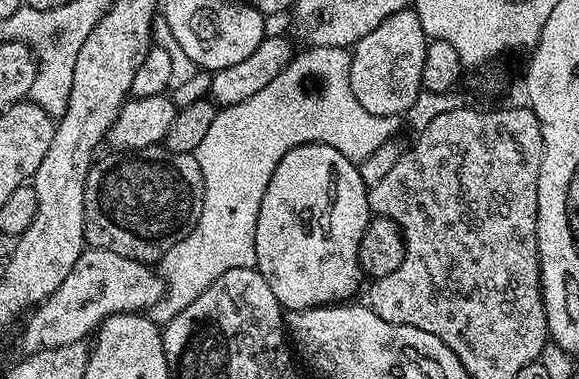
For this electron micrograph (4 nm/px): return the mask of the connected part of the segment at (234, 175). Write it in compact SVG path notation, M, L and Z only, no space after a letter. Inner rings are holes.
M311 45L303 48L303 50L303 53L299 57L297 54L288 63L288 67L284 67L284 71L280 71L280 75L276 75L276 79L272 79L272 83L268 83L268 87L264 87L264 91L256 91L256 95L252 95L252 99L244 99L244 103L240 103L239 105L228 105L219 108L214 114L214 118L208 127L208 132L204 135L204 139L200 139L200 147L194 150L194 158L200 163L200 175L204 179L202 210L198 216L198 222L194 224L192 231L187 237L181 237L176 243L176 247L172 247L172 251L168 251L162 256L160 276L162 278L164 292L162 298L148 311L148 316L155 325L159 327L165 326L166 322L170 321L176 315L180 315L180 311L184 311L184 307L188 307L188 303L196 303L196 299L200 299L200 295L204 295L204 291L208 291L208 287L212 287L212 283L216 283L216 279L220 279L220 275L224 275L224 271L236 271L236 267L255 268L256 219L260 215L260 203L264 199L264 191L268 191L268 183L276 171L276 163L280 163L280 159L284 159L284 155L288 155L288 151L292 151L301 145L327 145L328 147L336 147L336 151L340 151L340 155L344 155L348 160L359 163L368 159L378 147L384 144L384 142L391 140L397 134L394 132L398 129L398 123L400 125L398 117L372 115L372 111L364 111L364 107L360 107L360 103L356 103L356 95L352 95L352 87L350 86L351 50L349 48L341 49L340 47Z

